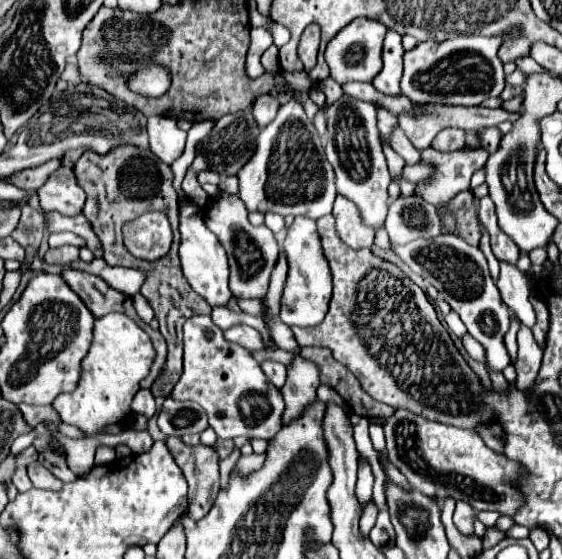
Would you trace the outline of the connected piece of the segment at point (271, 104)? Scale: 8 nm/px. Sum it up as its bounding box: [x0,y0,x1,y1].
[252,94,281,128]

